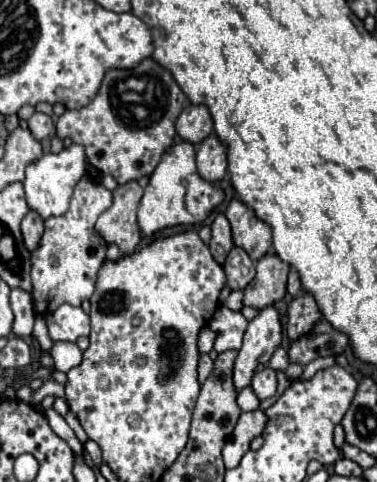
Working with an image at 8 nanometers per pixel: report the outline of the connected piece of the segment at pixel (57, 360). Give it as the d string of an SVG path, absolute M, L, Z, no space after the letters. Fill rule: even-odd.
M55 342L53 350L51 350L51 358L53 358L55 370L67 372L67 370L79 366L79 362L83 360L83 352L79 350L79 346L75 342Z

